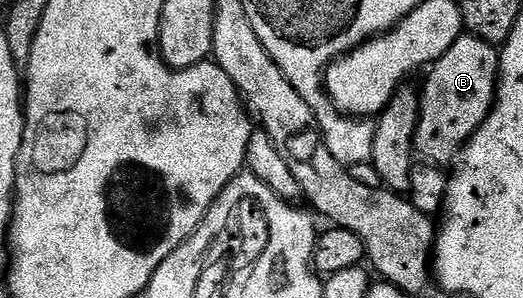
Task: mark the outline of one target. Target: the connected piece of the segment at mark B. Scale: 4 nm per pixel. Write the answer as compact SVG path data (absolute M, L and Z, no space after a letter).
M461 35L454 47L436 60L435 65L427 70L428 78L420 89L420 118L416 128L415 152L420 153L425 162L439 167L448 167L459 157L461 149L469 139L482 127L496 100L496 78L500 76L500 49L483 41L480 37Z

